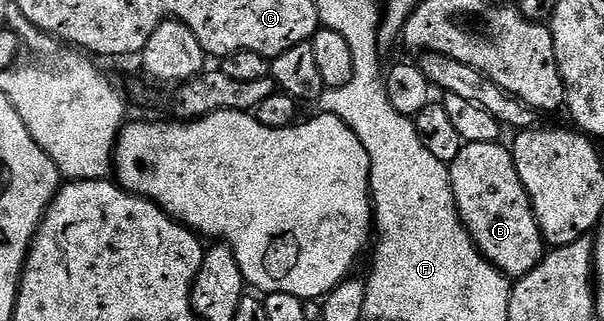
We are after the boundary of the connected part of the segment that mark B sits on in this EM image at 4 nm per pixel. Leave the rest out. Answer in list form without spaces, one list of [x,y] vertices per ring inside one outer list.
[[[501,142],[462,143],[459,158],[455,158],[455,162],[451,162],[447,167],[451,178],[451,190],[457,203],[457,213],[461,216],[461,225],[469,232],[470,238],[486,260],[491,261],[504,276],[516,278],[531,274],[531,270],[539,266],[539,262],[545,257],[547,245],[541,228],[537,225],[537,215],[531,198],[513,161],[512,151],[503,145]]]

